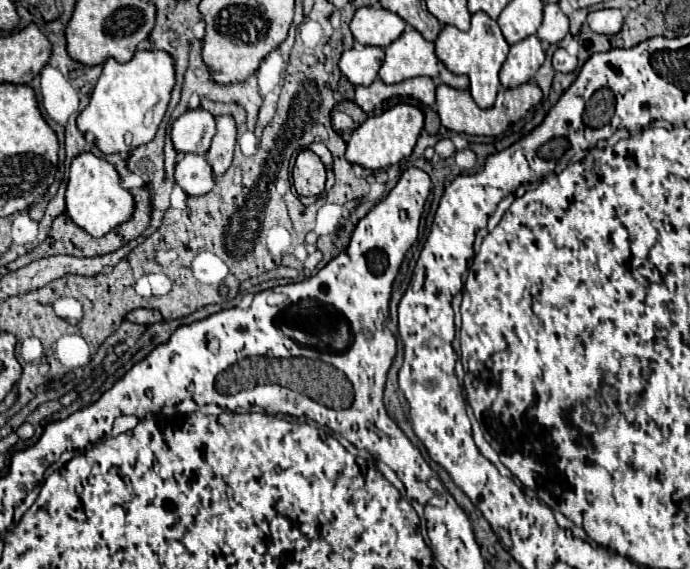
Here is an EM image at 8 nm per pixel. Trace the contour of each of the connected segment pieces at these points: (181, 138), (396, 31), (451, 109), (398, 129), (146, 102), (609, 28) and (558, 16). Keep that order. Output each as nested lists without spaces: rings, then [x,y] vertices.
[[[195,108],[181,114],[171,128],[171,140],[177,152],[197,152],[207,154],[211,140],[215,136],[215,116],[207,110]]]
[[[359,8],[351,20],[353,38],[363,46],[385,48],[407,28],[405,20],[385,8]]]
[[[525,82],[521,86],[517,86],[515,90],[499,90],[497,94],[497,102],[495,108],[491,110],[481,110],[469,90],[457,90],[445,84],[437,86],[437,102],[435,102],[435,110],[439,114],[441,126],[445,126],[451,132],[459,132],[459,134],[471,134],[471,136],[501,136],[503,132],[507,132],[513,124],[517,124],[535,104],[541,102],[541,88],[535,82]]]
[[[397,104],[385,110],[381,116],[369,116],[353,134],[347,144],[345,158],[351,164],[359,164],[367,170],[383,170],[389,168],[403,158],[409,158],[415,142],[423,130],[423,112],[415,104]]]
[[[139,50],[133,60],[125,64],[109,58],[91,94],[91,104],[77,116],[77,128],[85,134],[93,134],[103,154],[127,152],[147,144],[155,138],[167,112],[173,86],[175,62],[173,56],[163,50]]]
[[[604,9],[591,12],[587,16],[587,24],[595,34],[613,36],[613,34],[619,34],[619,30],[623,28],[624,20],[618,9]]]
[[[545,4],[543,24],[537,30],[537,38],[543,44],[559,44],[569,32],[569,18],[561,12],[557,4]]]

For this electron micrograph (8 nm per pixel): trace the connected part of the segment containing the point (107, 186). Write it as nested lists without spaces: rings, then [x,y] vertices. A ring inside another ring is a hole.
[[[83,152],[71,162],[65,200],[67,200],[67,216],[95,238],[105,236],[121,222],[127,222],[135,212],[135,198],[127,188],[123,188],[121,176],[115,170],[115,166],[105,158],[95,156],[93,152]]]

